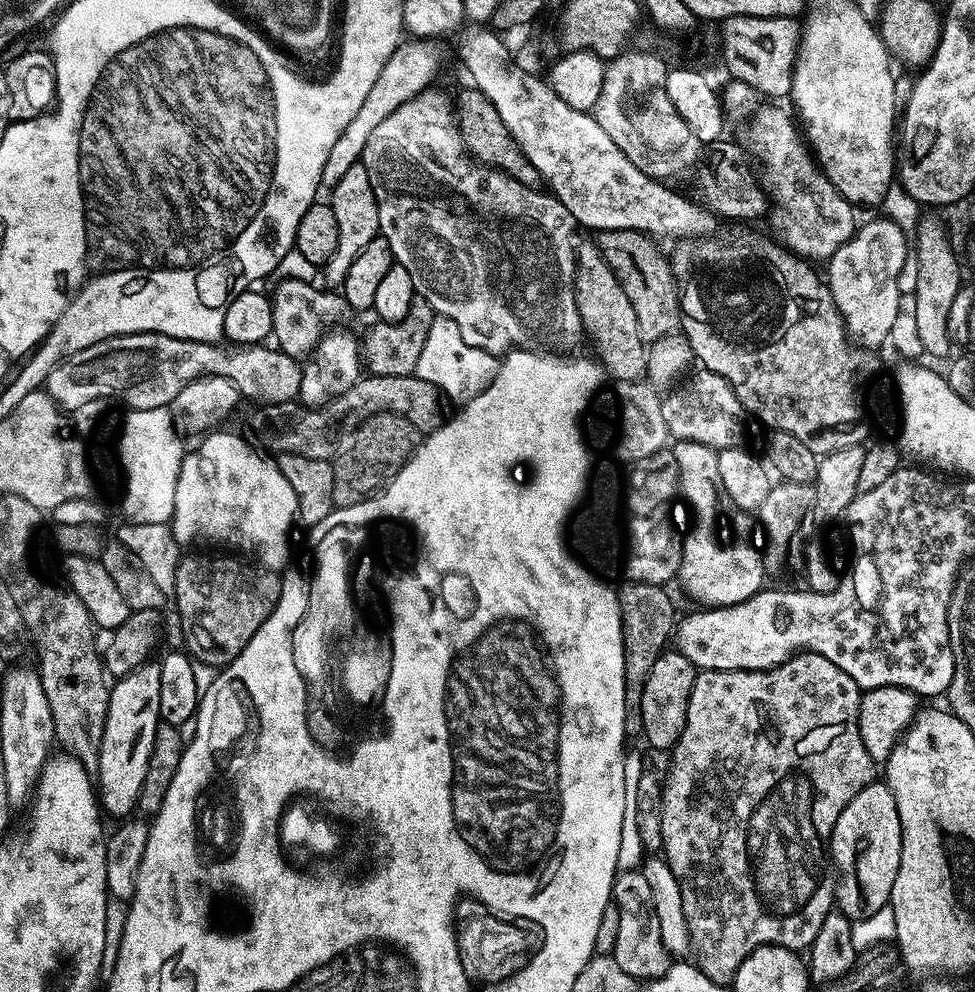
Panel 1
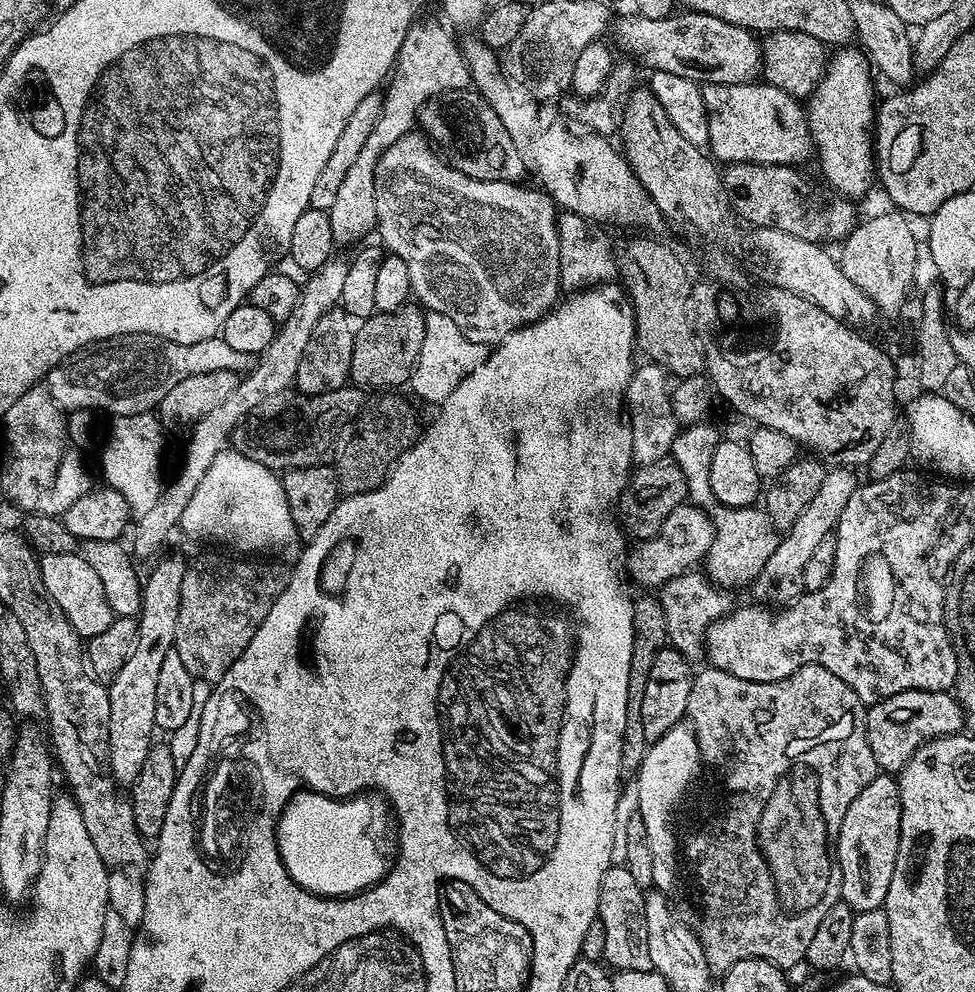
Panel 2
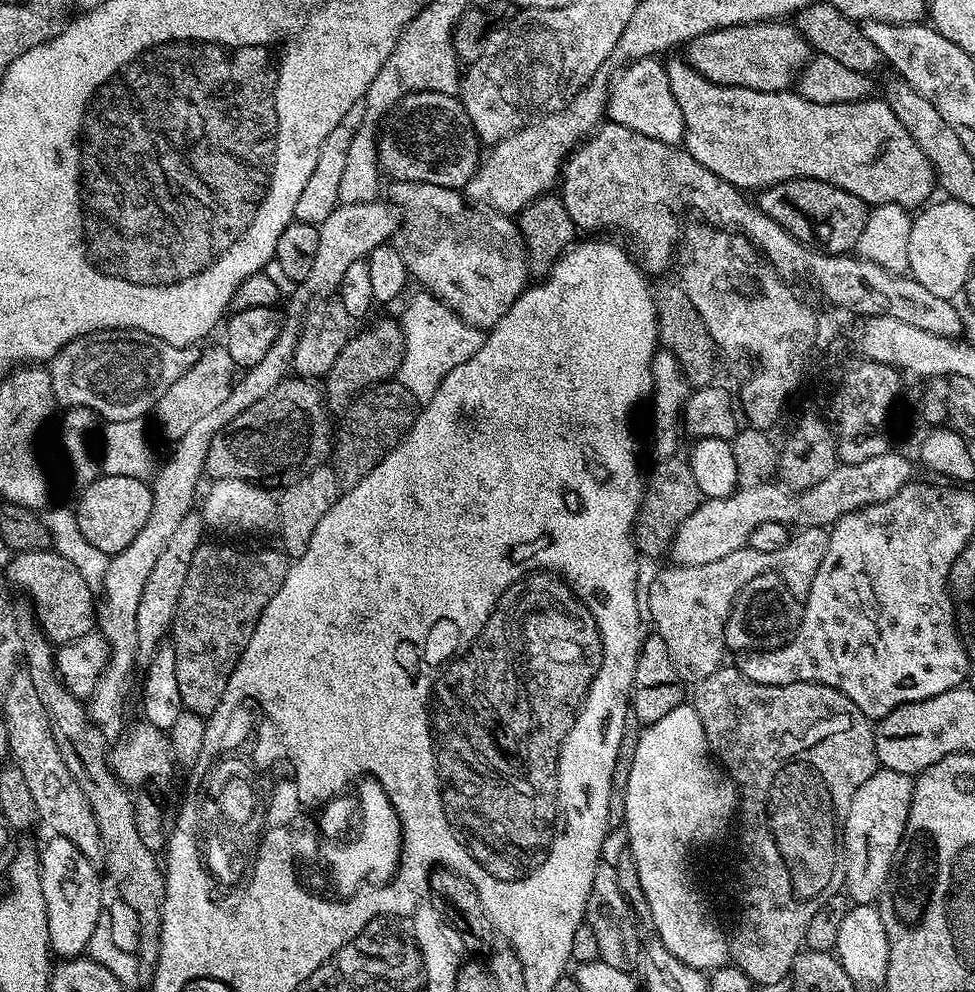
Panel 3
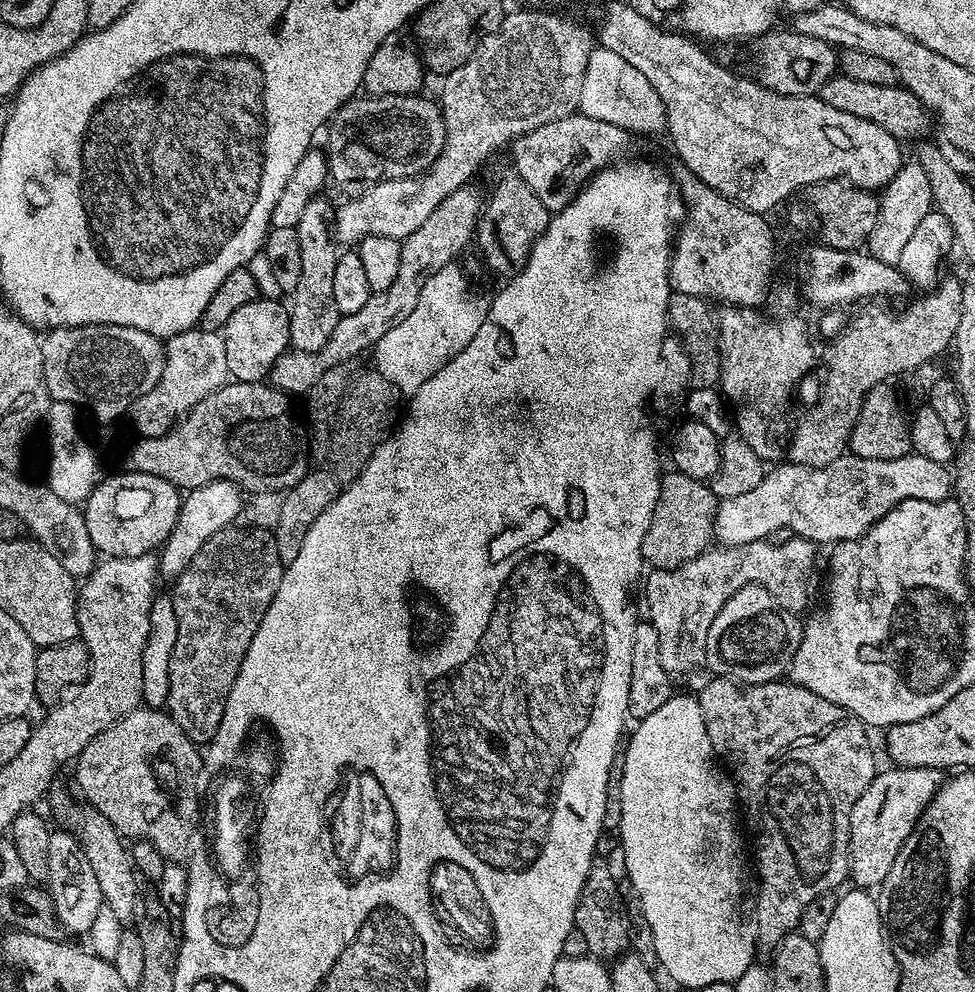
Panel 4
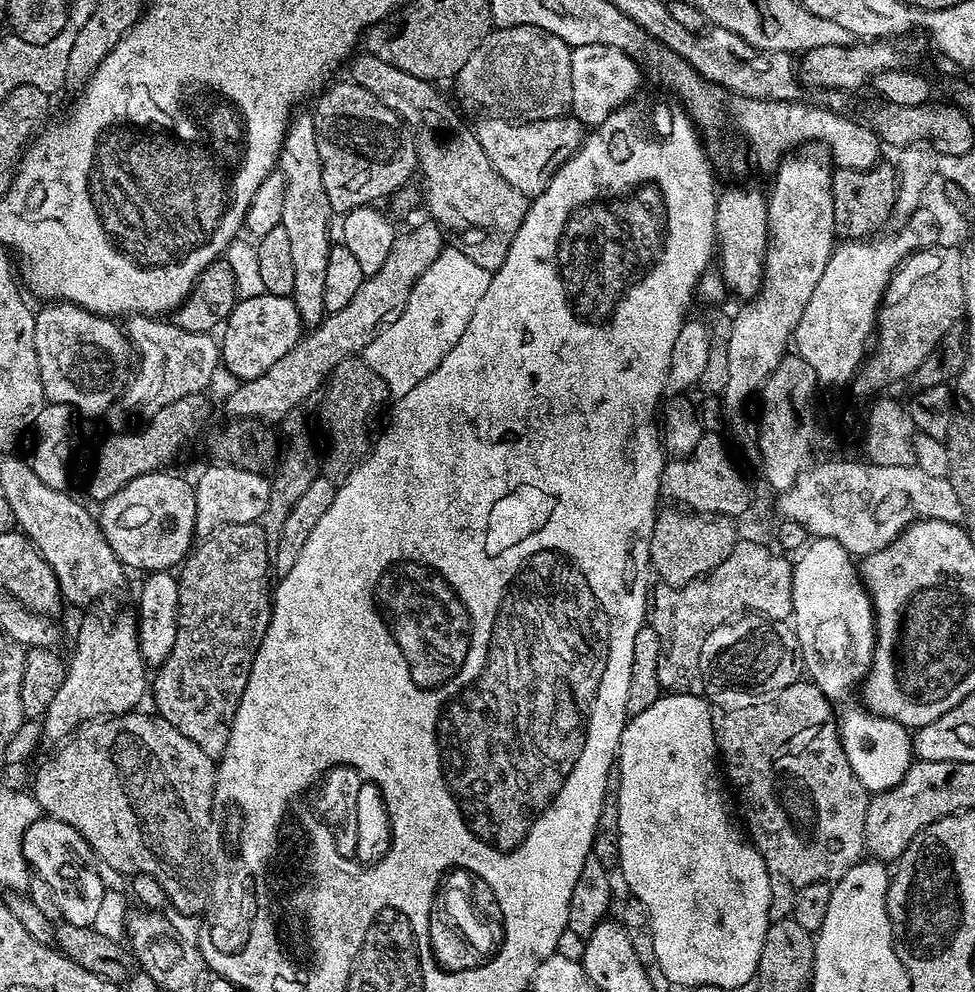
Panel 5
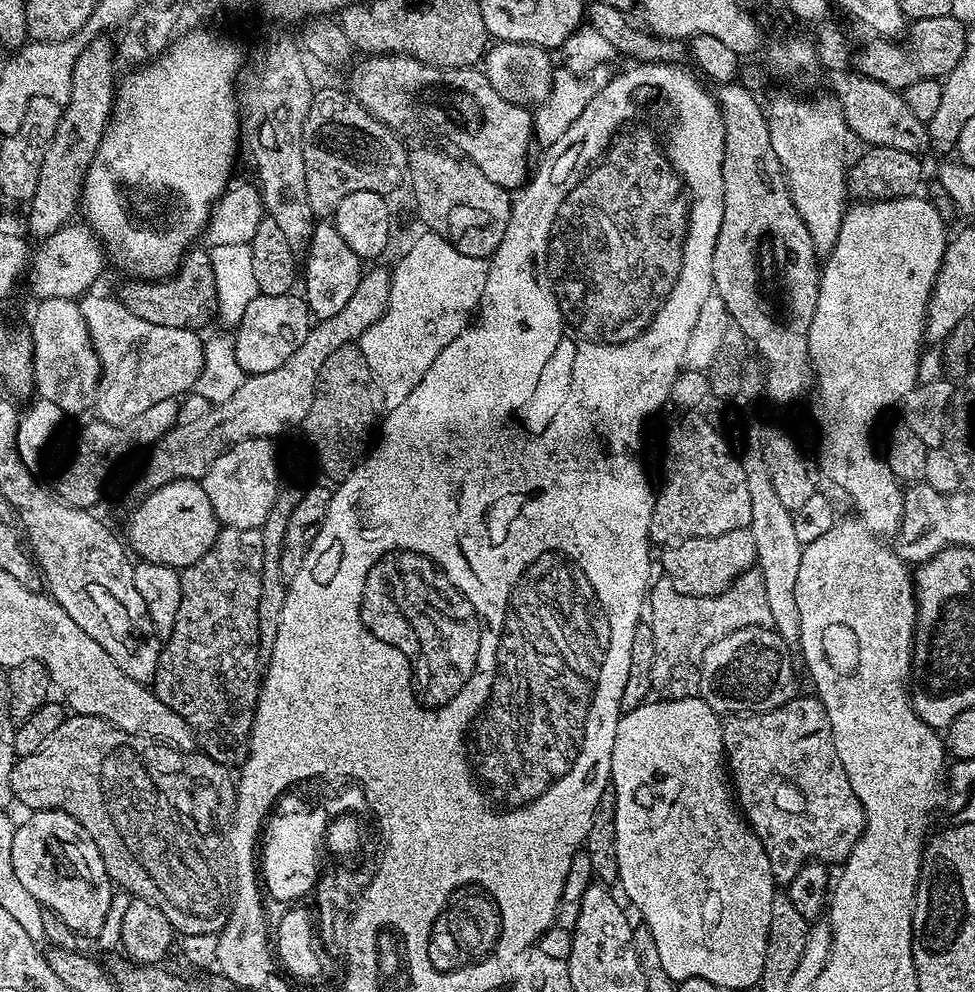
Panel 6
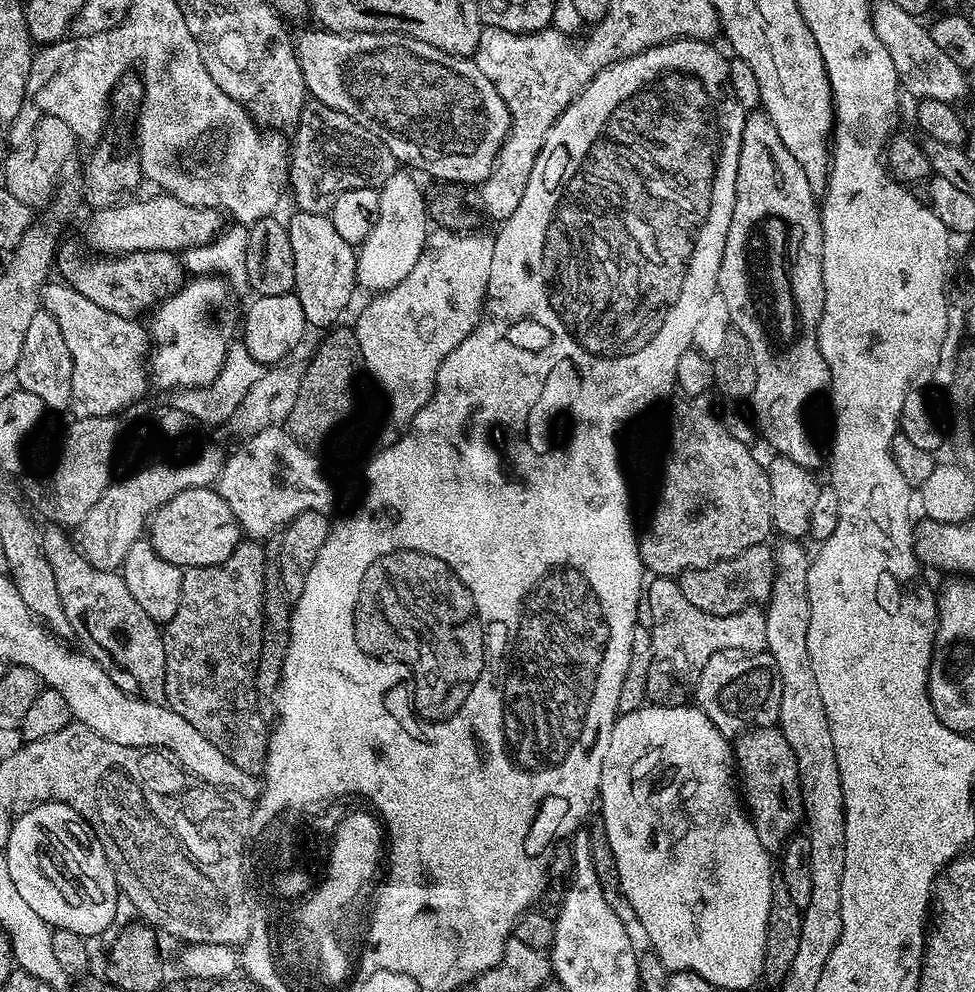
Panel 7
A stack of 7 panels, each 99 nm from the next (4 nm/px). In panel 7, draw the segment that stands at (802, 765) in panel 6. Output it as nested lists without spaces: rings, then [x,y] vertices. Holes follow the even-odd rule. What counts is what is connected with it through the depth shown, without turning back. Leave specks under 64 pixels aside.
[[[779,727],[745,732],[735,741],[734,764],[742,785],[743,803],[762,846],[769,850],[783,849],[799,829],[796,827],[799,824],[801,827],[804,800],[800,797],[800,772],[796,769],[796,759]]]

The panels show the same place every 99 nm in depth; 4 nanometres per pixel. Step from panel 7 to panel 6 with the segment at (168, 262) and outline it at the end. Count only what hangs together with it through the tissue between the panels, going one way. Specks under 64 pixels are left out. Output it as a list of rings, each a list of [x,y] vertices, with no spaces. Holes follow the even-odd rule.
[[[189,251],[174,275],[158,281],[130,278],[118,298],[132,314],[143,321],[170,329],[203,330],[217,315],[214,270],[207,251]]]

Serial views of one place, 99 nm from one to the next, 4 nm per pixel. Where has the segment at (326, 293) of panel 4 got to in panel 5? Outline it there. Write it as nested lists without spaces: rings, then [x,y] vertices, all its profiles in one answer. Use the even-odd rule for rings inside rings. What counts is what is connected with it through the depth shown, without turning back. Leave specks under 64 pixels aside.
[[[293,115],[280,148],[278,172],[284,185],[280,225],[286,230],[290,259],[294,261],[291,298],[298,306],[301,325],[315,326],[326,315],[326,266],[330,263],[330,250],[334,247],[334,213],[330,198],[326,198],[326,186],[322,186],[322,162],[318,158],[318,142],[311,115]]]

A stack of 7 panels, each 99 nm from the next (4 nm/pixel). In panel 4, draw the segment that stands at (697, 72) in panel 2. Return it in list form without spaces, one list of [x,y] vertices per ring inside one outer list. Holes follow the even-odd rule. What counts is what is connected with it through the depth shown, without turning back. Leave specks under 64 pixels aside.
[[[769,30],[755,41],[752,68],[756,83],[787,96],[814,96],[819,94],[827,80],[838,72],[838,52],[822,38],[810,38],[795,30]]]

